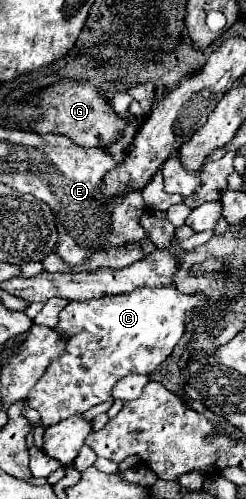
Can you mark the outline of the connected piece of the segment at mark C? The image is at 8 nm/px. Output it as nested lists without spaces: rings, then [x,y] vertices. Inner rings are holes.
[[[175,286],[165,288],[137,288],[129,294],[117,294],[117,296],[101,296],[97,300],[75,300],[69,302],[61,314],[57,330],[69,338],[65,354],[49,364],[43,378],[31,388],[29,392],[29,404],[41,414],[41,422],[45,428],[77,414],[85,412],[95,404],[101,404],[105,400],[113,400],[111,390],[113,386],[129,374],[151,374],[175,348],[175,344],[181,340],[185,330],[185,318],[199,306],[207,302],[207,296],[197,294],[185,294],[179,292]]]

